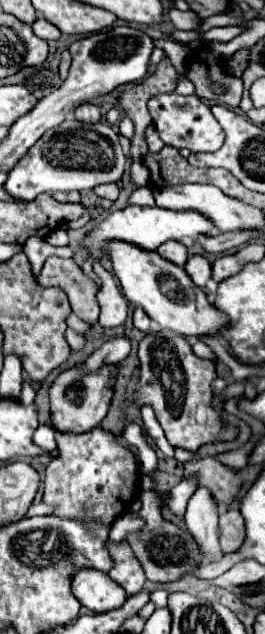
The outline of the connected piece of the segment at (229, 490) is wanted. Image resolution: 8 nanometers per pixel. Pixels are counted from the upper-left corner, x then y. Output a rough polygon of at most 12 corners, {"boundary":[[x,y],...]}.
{"boundary":[[214,457],[184,463],[184,477],[212,491],[218,509],[238,499],[240,479]]}

